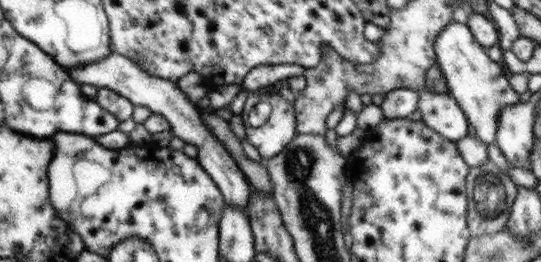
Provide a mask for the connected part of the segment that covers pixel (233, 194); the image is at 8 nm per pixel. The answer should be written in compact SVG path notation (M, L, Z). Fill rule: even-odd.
M111 52L105 58L84 66L66 69L70 77L79 84L92 84L97 88L105 88L126 97L134 106L147 107L153 113L165 117L170 124L174 136L179 137L186 144L195 145L198 149L197 162L208 172L208 175L220 188L227 205L240 207L248 213L248 205L251 198L251 185L242 170L236 165L228 150L219 142L217 137L204 125L201 112L182 93L177 84L152 76L146 69L140 69L129 57Z

